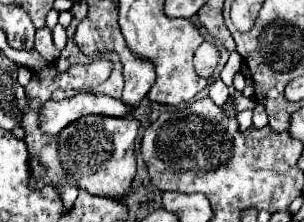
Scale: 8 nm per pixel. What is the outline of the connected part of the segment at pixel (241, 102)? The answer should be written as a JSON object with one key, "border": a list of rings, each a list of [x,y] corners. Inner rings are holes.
{"border":[[[233,85],[230,86],[228,89],[230,96],[233,96],[233,100],[235,100],[235,108],[237,108],[238,112],[246,109],[254,109],[257,104],[255,99],[243,96],[243,93],[235,90]]]}

